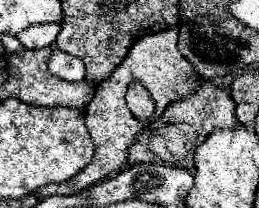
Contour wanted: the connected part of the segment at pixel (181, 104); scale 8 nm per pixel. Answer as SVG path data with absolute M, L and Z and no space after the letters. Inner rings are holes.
M204 81L196 93L172 103L168 111L164 111L162 119L178 121L180 125L192 125L192 129L208 129L208 133L200 133L200 141L206 141L212 129L240 127L234 109L236 105L224 89Z

